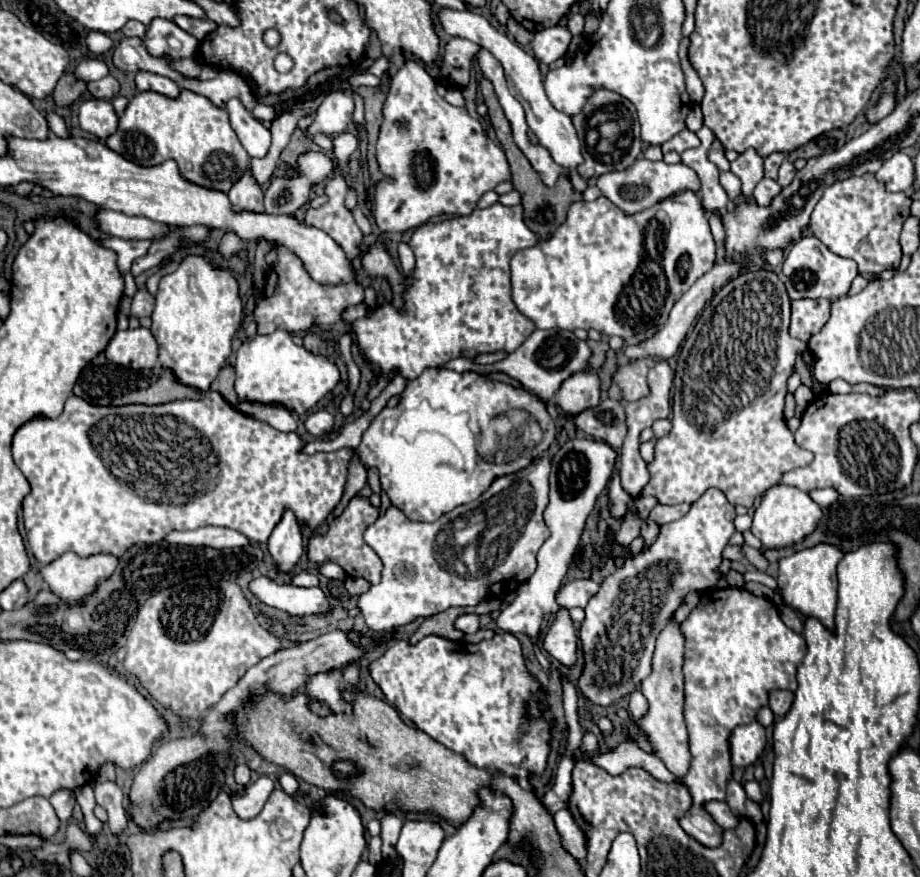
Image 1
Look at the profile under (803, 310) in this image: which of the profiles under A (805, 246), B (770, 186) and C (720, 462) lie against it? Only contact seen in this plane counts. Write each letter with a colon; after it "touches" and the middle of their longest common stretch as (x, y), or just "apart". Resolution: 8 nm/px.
A: touches (812, 298)
B: apart
C: touches (789, 326)

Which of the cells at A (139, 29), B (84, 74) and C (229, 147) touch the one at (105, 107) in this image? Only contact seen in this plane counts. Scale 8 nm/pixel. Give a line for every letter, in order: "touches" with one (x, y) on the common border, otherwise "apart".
A: apart
B: apart
C: touches (114, 131)

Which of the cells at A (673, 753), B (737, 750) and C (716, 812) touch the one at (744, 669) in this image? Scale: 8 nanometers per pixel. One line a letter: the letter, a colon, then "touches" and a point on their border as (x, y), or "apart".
A: touches (683, 702)
B: touches (729, 740)
C: touches (709, 814)

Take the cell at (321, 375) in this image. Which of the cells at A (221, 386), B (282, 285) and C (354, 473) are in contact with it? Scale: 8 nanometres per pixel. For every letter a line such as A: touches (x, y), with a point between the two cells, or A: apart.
A: touches (234, 383)
B: touches (274, 331)
C: apart

